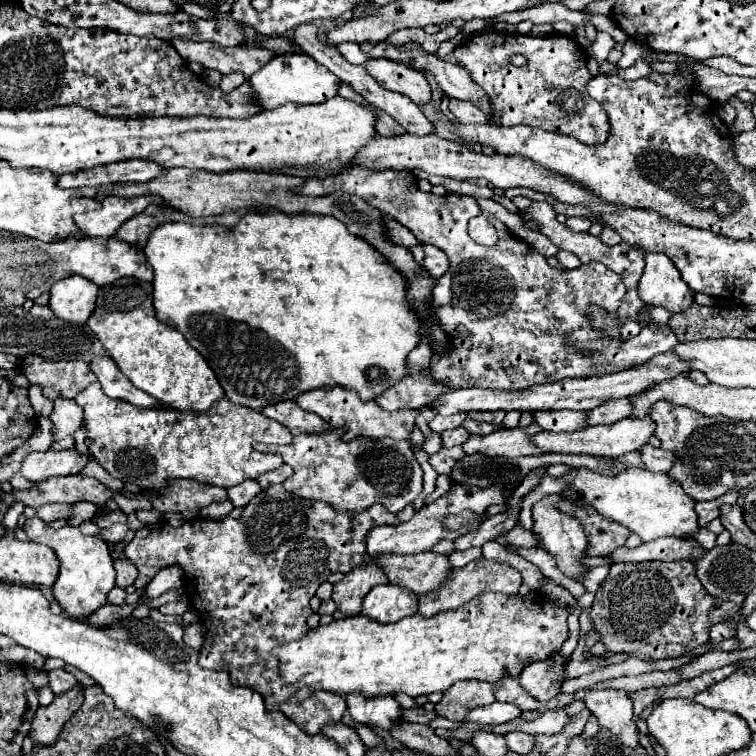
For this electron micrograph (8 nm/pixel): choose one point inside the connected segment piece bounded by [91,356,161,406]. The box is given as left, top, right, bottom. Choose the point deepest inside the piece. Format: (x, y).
(115, 385)

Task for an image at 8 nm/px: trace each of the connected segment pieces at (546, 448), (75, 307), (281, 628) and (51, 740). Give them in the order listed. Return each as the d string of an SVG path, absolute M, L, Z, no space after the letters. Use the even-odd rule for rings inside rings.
M623 418L609 426L585 426L583 430L575 432L551 432L541 430L531 436L533 444L541 448L543 452L559 452L559 454L589 454L589 456L605 456L605 458L617 458L621 454L639 450L643 444L647 444L649 436L655 432L653 420L631 420Z
M69 276L53 284L49 306L57 318L71 324L85 324L93 314L97 290L99 288L89 280L83 280L81 276Z
M277 484L257 494L255 500L251 500L247 506L233 508L221 520L199 518L189 520L177 528L167 522L163 522L163 526L149 524L135 532L135 538L125 546L125 556L139 570L135 588L145 588L161 568L181 566L185 570L185 574L189 576L189 584L185 584L185 590L191 598L189 602L203 620L209 620L207 624L203 624L207 628L207 636L199 652L201 668L227 670L235 686L247 686L259 692L265 698L269 712L283 712L303 732L321 734L323 726L341 722L347 710L345 700L327 692L311 692L307 688L295 692L293 688L287 688L275 672L275 660L271 660L271 650L287 640L299 640L299 636L309 630L305 620L307 616L311 616L309 600L315 596L315 590L329 578L329 574L345 574L365 562L363 536L375 524L397 526L399 518L397 514L387 512L383 504L373 504L363 512L339 512L331 504L305 500Z
M73 688L63 696L55 696L55 700L49 706L41 706L35 712L29 738L41 746L55 744L65 722L73 716L73 712L79 710L81 704L83 704L83 688Z

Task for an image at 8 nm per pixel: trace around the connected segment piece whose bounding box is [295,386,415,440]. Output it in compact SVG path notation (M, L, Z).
M333 386L331 390L309 390L303 392L295 398L297 406L319 414L331 428L349 428L353 436L369 436L369 438L395 438L403 440L409 438L413 426L415 426L415 410L399 410L399 412L387 412L375 404L375 400L361 400L355 390L343 388L343 386Z

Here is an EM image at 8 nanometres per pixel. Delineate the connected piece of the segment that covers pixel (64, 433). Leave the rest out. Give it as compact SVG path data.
M59 400L59 404L55 404L49 420L53 422L51 436L57 442L61 438L73 436L83 426L83 412L73 400Z

